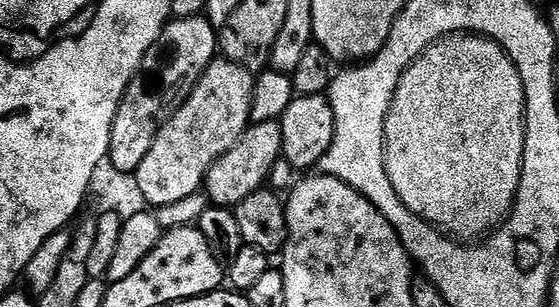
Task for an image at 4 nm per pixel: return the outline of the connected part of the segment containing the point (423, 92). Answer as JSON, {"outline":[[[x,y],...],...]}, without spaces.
{"outline":[[[457,33],[447,39],[441,39],[439,43],[433,43],[424,54],[419,55],[394,88],[396,96],[388,114],[384,133],[386,136],[388,176],[398,193],[398,197],[402,197],[404,204],[415,215],[422,217],[427,223],[449,236],[459,237],[464,241],[476,241],[479,240],[476,239],[479,235],[485,234],[484,236],[487,236],[489,233],[495,232],[512,213],[512,205],[516,201],[516,194],[520,188],[520,178],[524,172],[524,146],[528,132],[526,122],[528,102],[524,92],[524,82],[520,76],[520,70],[516,67],[516,62],[504,52],[504,48],[500,44],[492,42],[487,37],[481,37],[475,33]]]}

